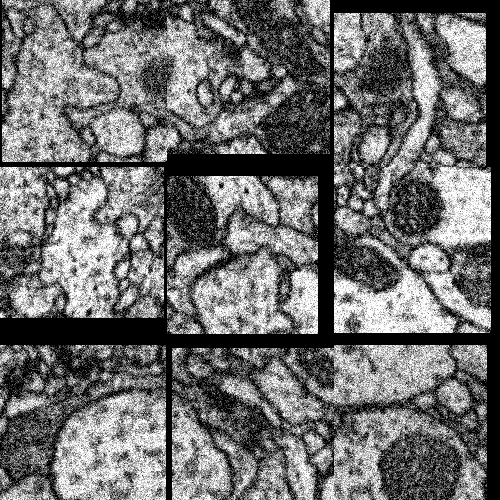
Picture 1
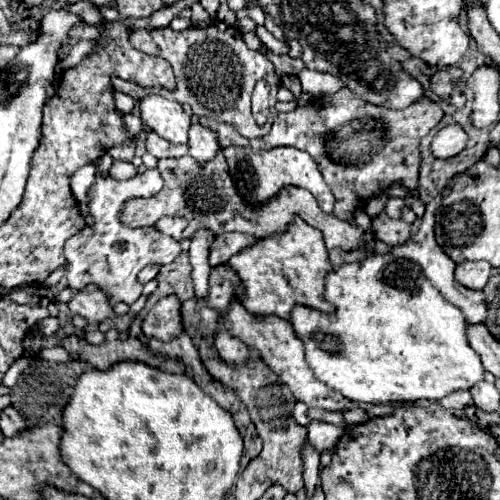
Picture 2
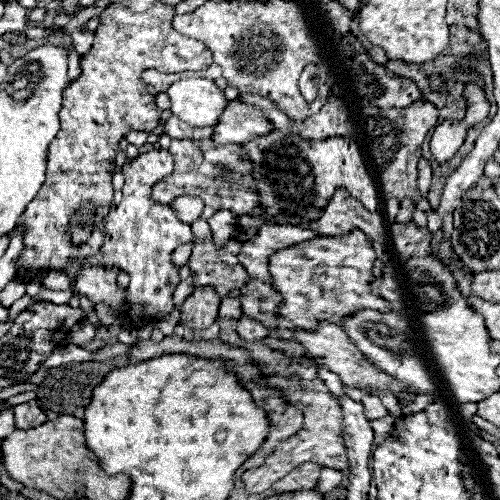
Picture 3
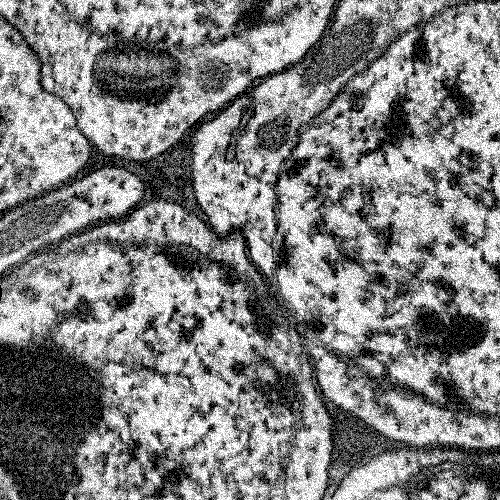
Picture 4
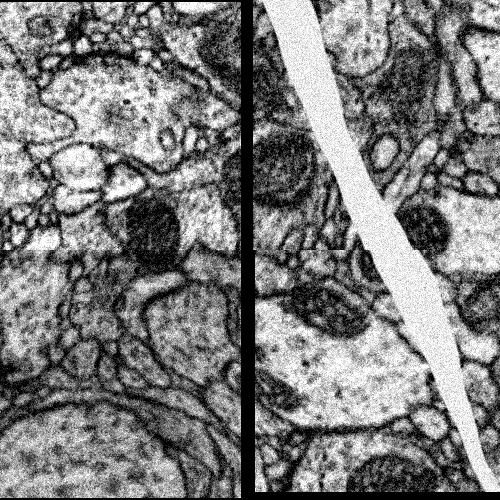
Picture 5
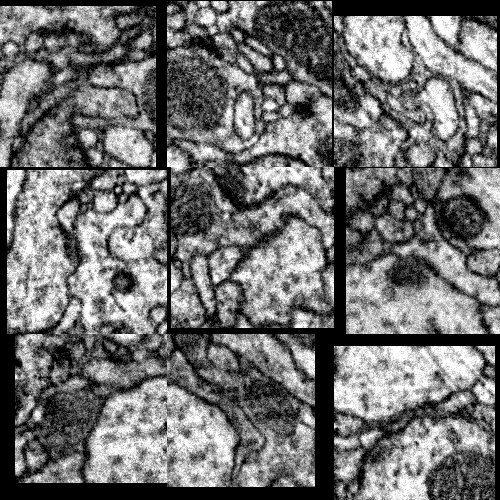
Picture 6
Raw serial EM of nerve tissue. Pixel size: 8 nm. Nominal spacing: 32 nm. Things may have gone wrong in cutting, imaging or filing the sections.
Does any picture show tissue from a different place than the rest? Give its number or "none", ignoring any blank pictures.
4

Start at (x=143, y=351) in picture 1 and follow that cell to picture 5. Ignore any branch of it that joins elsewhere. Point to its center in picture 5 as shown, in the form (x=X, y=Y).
(x=81, y=361)

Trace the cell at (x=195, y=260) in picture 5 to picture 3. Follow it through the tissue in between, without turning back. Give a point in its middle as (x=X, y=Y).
(x=343, y=213)

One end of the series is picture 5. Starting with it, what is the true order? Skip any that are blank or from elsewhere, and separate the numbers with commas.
5, 1, 3, 2, 6

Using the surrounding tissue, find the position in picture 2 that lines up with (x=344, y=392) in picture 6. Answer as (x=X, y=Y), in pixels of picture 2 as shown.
(x=340, y=370)

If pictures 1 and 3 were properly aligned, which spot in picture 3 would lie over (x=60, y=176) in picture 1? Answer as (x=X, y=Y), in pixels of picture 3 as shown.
(x=132, y=147)

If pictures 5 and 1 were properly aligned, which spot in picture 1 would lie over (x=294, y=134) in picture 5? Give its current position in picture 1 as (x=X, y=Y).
(x=319, y=92)

